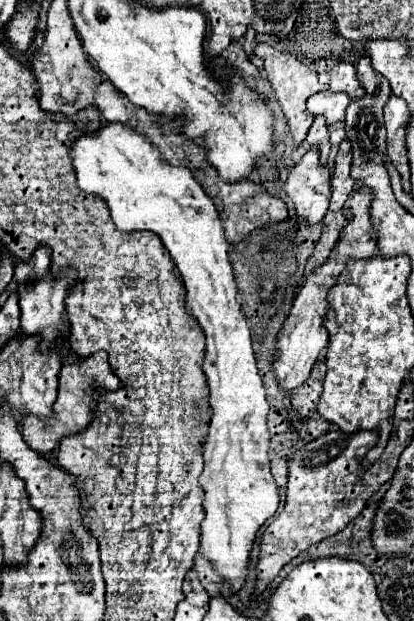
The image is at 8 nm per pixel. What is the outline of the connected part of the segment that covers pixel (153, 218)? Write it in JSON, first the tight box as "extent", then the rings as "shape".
{"extent":[70,121,280,591],"shape":[[[102,121],[102,127],[96,133],[80,135],[74,139],[74,145],[70,145],[70,159],[74,163],[78,187],[84,193],[98,195],[106,201],[118,231],[154,231],[160,235],[186,287],[186,311],[198,321],[206,335],[206,357],[202,369],[208,379],[212,417],[206,445],[202,449],[204,471],[200,475],[200,485],[206,493],[202,503],[206,509],[206,519],[202,521],[200,549],[214,565],[216,573],[232,583],[232,591],[238,591],[246,577],[246,565],[254,537],[264,521],[276,513],[280,497],[268,465],[270,435],[266,427],[268,403],[264,397],[264,383],[256,367],[250,327],[236,299],[236,281],[228,259],[230,245],[224,235],[224,221],[220,219],[212,199],[194,179],[192,171],[188,167],[170,167],[170,163],[162,163],[160,149],[154,147],[154,143],[150,143],[144,135],[138,135],[138,131],[130,129],[126,123]]]}

